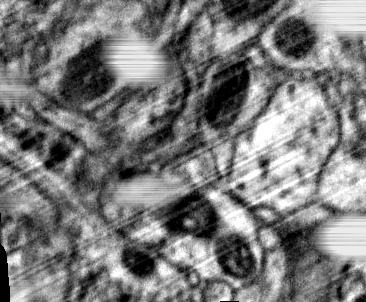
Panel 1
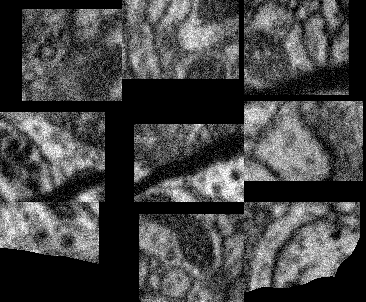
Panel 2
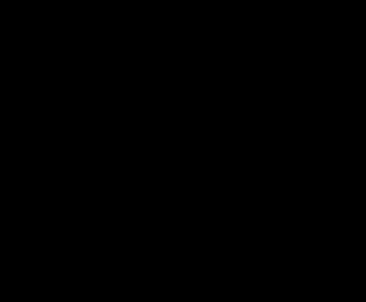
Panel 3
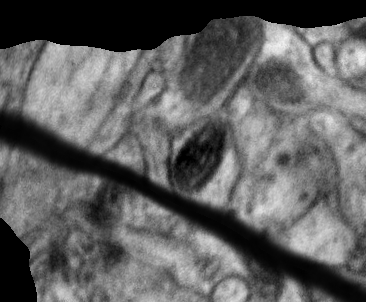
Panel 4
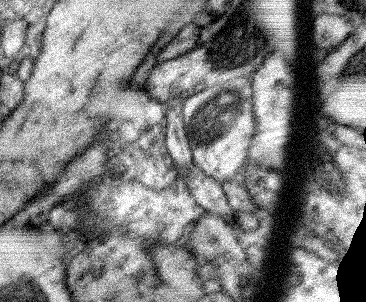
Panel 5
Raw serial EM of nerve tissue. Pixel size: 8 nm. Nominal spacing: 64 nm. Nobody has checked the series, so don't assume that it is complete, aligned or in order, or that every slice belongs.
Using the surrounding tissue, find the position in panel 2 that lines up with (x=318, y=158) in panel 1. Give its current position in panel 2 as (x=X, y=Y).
(x=264, y=112)

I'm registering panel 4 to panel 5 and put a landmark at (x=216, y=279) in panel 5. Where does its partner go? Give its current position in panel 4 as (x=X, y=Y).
(x=227, y=264)

